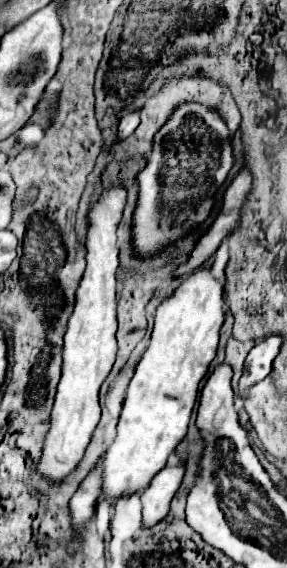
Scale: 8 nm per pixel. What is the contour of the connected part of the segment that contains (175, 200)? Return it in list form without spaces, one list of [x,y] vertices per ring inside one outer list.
[[[182,101],[170,115],[154,137],[152,153],[146,159],[146,167],[138,173],[138,197],[132,213],[130,227],[130,247],[136,259],[152,259],[156,253],[166,251],[170,245],[188,237],[196,227],[200,227],[212,213],[216,205],[216,195],[220,193],[230,169],[234,167],[234,151],[230,143],[230,129],[218,109],[204,103]]]

